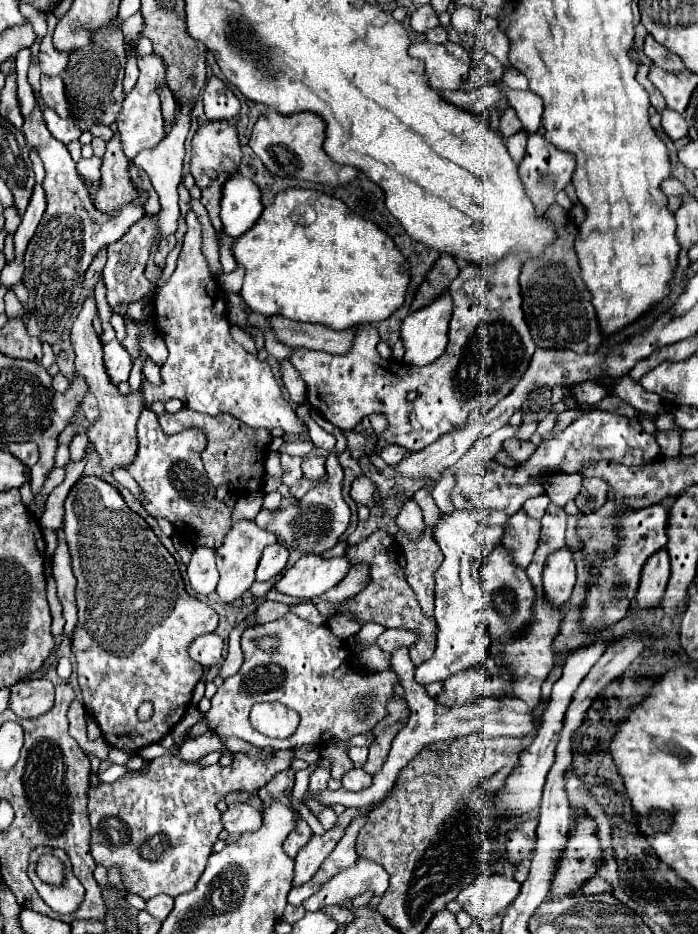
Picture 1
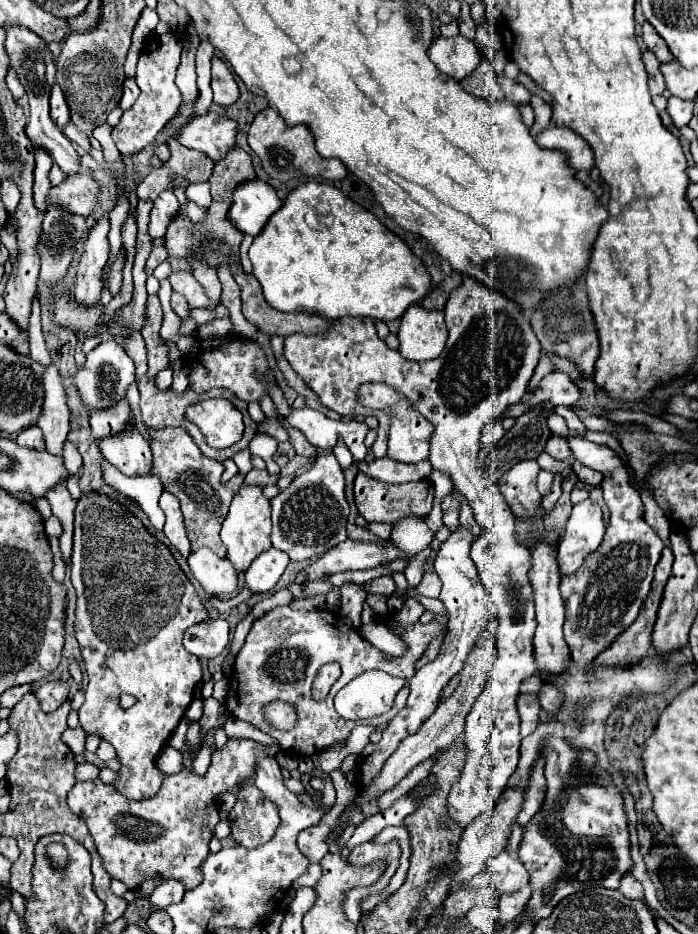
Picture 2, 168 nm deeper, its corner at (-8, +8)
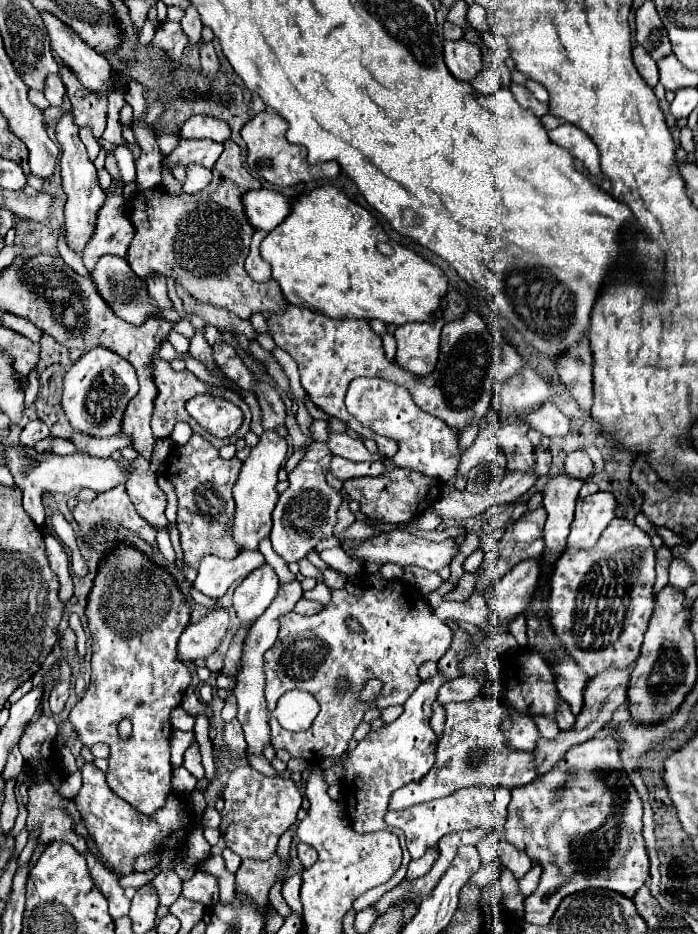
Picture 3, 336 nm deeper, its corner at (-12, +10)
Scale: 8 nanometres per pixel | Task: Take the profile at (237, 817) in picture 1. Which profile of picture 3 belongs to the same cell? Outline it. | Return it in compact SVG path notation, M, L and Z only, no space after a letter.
M248 763L238 765L228 779L222 793L222 839L228 849L248 859L268 859L274 855L280 835L296 821L298 809L302 807L302 795L290 777L266 777Z

